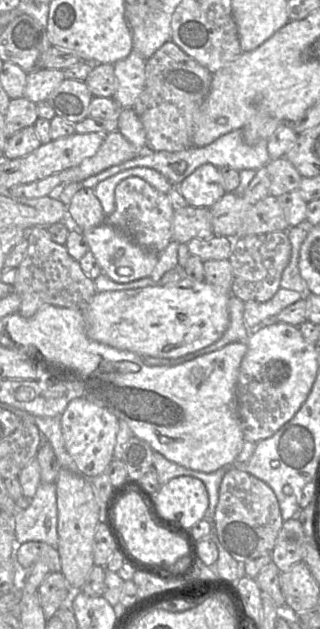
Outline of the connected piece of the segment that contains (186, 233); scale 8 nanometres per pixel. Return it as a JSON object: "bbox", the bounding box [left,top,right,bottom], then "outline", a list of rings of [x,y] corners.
{"bbox":[173,206,214,244],"outline":[[[187,206],[174,213],[173,240],[187,244],[194,238],[207,239],[214,235],[211,208]]]}

